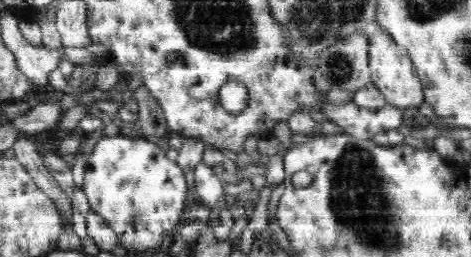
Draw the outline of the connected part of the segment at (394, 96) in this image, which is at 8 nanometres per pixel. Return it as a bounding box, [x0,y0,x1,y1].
[368,28,423,109]

